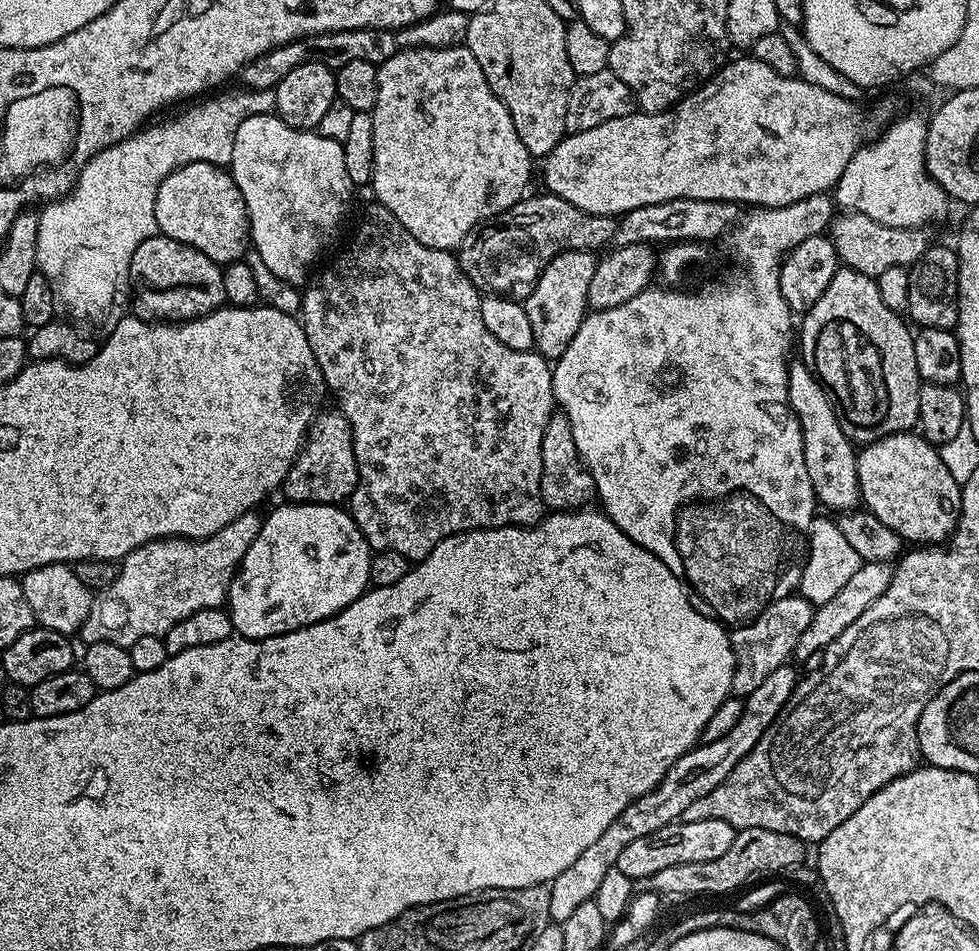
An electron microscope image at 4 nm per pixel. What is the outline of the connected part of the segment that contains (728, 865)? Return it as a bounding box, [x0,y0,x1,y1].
[646,828,806,896]

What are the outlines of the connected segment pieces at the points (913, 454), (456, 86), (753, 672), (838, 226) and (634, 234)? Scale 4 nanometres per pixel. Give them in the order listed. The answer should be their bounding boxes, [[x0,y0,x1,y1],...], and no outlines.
[[856,430,962,546],[370,47,534,252],[731,594,814,698],[830,210,930,278],[615,198,742,246]]

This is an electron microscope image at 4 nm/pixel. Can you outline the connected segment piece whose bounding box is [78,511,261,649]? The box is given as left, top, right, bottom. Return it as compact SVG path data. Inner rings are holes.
M255 511L242 514L242 518L234 518L234 522L230 522L230 526L222 526L222 530L218 530L218 534L208 536L205 540L185 540L183 536L168 536L164 540L146 542L146 546L138 546L138 550L134 550L129 556L124 557L120 564L120 573L114 578L114 582L110 582L108 588L104 588L101 592L95 593L90 614L79 630L79 639L84 639L83 643L85 645L93 644L94 642L114 642L118 646L129 649L134 642L137 642L140 638L145 638L147 635L163 637L164 633L170 630L170 626L182 622L182 618L190 618L190 614L198 614L198 610L221 607L228 599L228 587L234 578L237 568L240 567L246 550L250 550L250 542L254 542L254 538L258 538L261 517L256 515L257 513Z

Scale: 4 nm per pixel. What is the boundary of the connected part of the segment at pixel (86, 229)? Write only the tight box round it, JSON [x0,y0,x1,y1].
[36,89,276,326]

